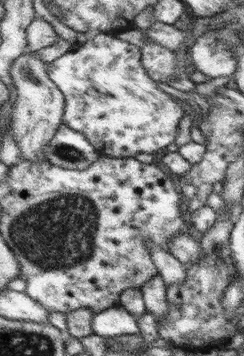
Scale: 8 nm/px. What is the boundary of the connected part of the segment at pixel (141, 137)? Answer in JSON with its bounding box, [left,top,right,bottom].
[47,33,186,158]

